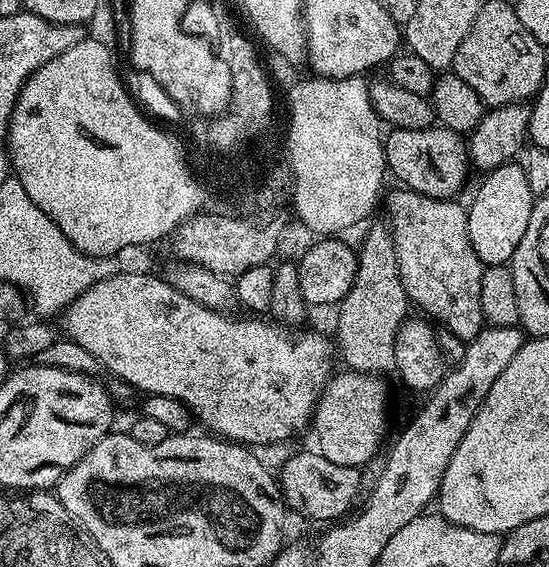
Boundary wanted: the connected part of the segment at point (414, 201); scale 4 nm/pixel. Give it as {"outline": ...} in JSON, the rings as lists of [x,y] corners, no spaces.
{"outline":[[[397,189],[387,196],[386,210],[390,213],[388,225],[406,297],[441,329],[471,342],[484,329],[480,308],[480,276],[484,267],[472,248],[472,240],[468,240],[467,207],[458,200],[429,198],[414,190]]]}

